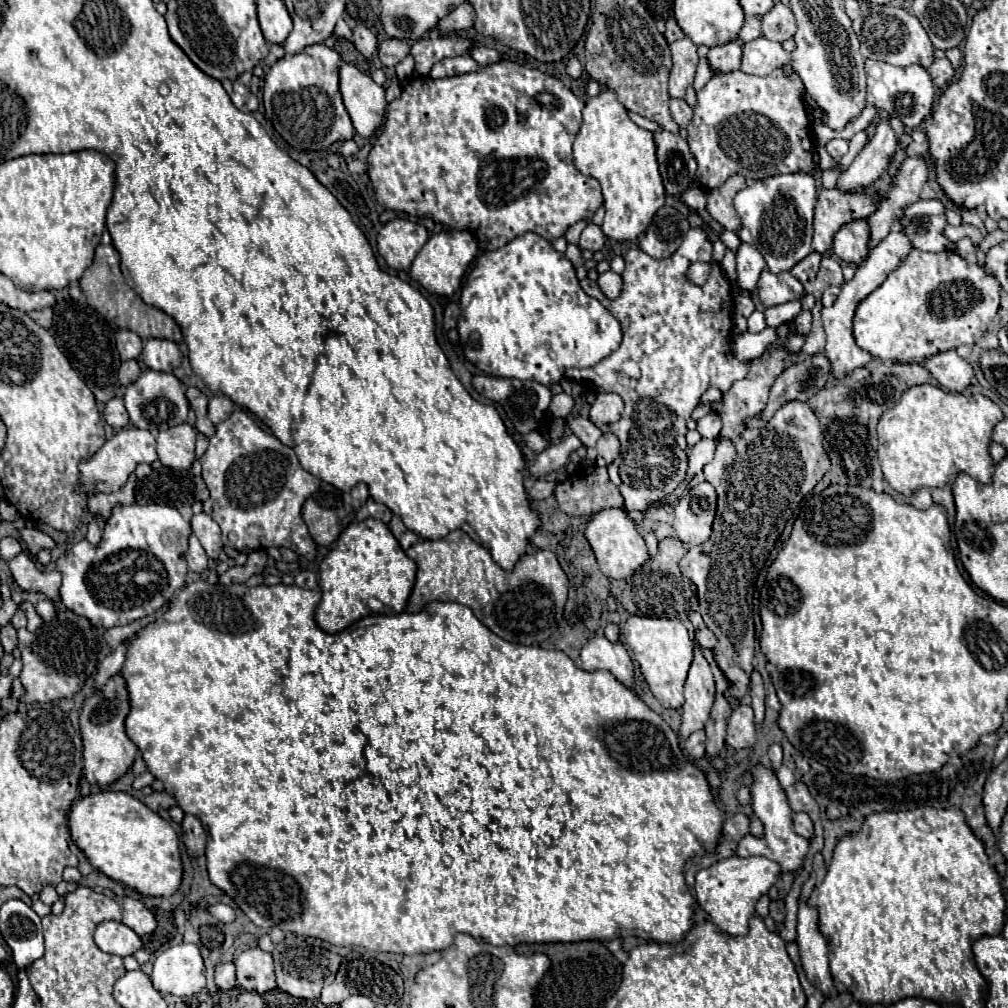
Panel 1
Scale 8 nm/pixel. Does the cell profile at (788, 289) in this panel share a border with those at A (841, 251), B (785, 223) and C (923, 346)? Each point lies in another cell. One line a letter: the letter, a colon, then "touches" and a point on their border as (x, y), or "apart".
A: apart
B: touches (777, 272)
C: apart

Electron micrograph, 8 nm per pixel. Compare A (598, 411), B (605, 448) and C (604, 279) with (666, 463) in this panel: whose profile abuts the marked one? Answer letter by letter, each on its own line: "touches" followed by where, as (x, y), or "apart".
A: touches (622, 400)
B: touches (619, 446)
C: touches (606, 296)

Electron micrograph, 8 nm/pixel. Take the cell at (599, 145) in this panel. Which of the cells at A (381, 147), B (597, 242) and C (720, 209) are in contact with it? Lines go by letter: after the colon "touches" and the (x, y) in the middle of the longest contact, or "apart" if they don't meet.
A: touches (573, 158)
B: touches (603, 233)
C: apart

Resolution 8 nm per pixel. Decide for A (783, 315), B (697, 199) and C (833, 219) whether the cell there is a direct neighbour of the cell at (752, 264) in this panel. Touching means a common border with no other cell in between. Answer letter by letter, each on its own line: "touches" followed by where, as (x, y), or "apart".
A: apart
B: apart
C: apart

